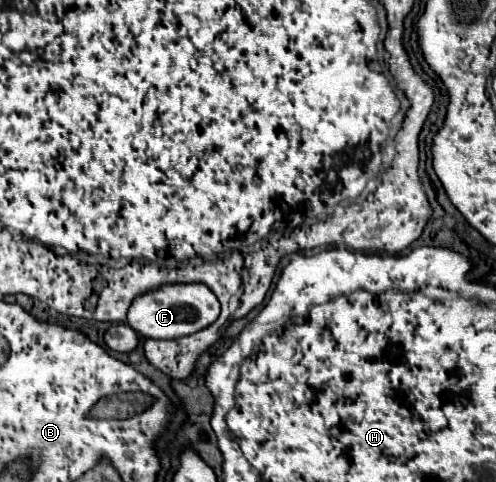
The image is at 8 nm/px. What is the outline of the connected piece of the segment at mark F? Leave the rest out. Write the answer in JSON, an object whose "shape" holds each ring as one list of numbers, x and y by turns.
{"shape":[[172,284,138,296,128,310,128,324,144,338,172,340,208,328,220,316,220,302,204,284]]}

